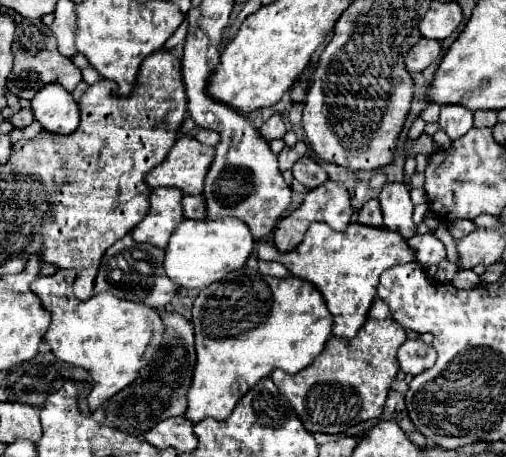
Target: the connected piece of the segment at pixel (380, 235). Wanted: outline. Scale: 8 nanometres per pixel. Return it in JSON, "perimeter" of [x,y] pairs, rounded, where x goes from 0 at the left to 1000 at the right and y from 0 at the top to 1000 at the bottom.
{"perimeter":[[[621,488],[605,505],[597,532],[581,549],[565,554],[561,562],[565,562],[561,580],[573,589],[573,597],[581,606],[593,606],[597,615],[613,615],[632,637],[632,646],[640,650],[644,672],[648,672],[652,689],[660,694],[656,733],[688,742],[688,737],[700,737],[708,729],[708,720],[719,711],[727,676],[743,650],[743,628],[747,628],[747,611],[751,611],[755,593],[763,593],[779,580],[791,580],[791,575],[818,571],[818,549],[806,540],[802,527],[794,527],[794,519],[787,519],[787,510],[771,510],[771,501],[763,501],[763,497],[731,501],[723,492],[692,488],[684,505],[660,510],[648,492]]]}

